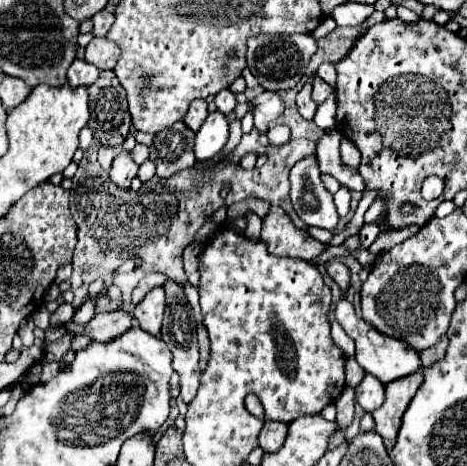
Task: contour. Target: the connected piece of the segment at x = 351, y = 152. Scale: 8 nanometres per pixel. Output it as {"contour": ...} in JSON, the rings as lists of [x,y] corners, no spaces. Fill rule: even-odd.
{"contour":[[[345,137],[341,139],[341,159],[345,165],[357,169],[359,167],[359,159],[361,159],[361,153],[355,149],[355,145],[351,145],[351,141],[347,141]]]}

